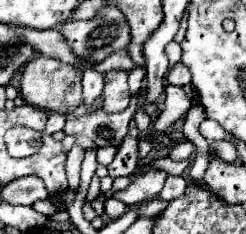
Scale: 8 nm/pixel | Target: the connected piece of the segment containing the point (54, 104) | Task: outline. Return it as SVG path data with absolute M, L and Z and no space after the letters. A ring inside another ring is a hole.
M36 55L36 59L32 59L28 67L24 67L24 73L20 79L20 95L28 105L34 105L46 111L56 111L56 113L64 113L64 111L68 113L84 103L80 81L82 77L78 73L78 67Z

